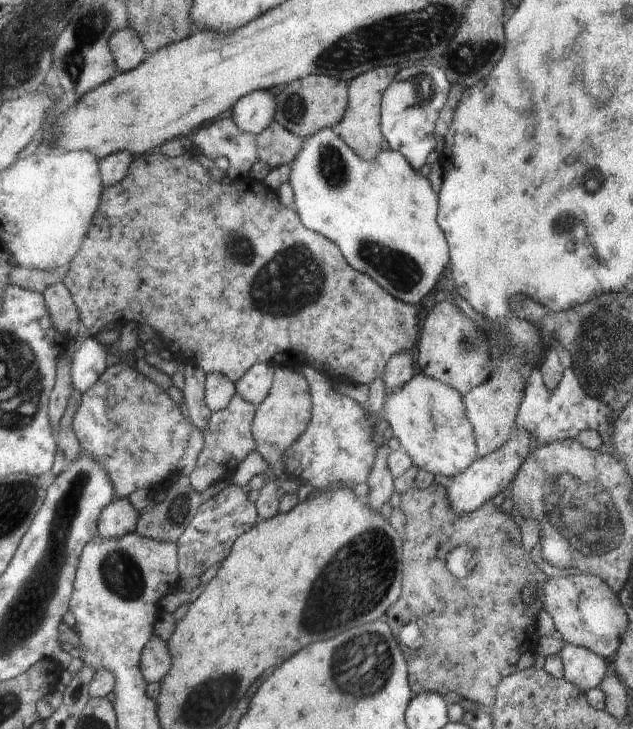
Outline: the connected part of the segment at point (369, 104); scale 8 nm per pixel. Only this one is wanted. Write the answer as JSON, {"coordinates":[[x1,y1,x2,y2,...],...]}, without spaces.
{"coordinates":[[387,65,378,69,373,69,368,73,360,74,358,77,349,81,349,106,342,118,340,125,339,138,364,159,377,158,382,152,380,142,382,142,382,114,381,106,383,94,387,91,388,86,392,84,395,77,399,74,400,66]]}

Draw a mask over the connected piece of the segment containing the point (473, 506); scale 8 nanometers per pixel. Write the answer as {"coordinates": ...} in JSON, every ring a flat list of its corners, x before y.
{"coordinates":[[515,430,502,449,498,449,484,458,478,458,470,468,453,477,450,487,447,488,450,492,451,506,460,513,472,513,501,491,506,488,509,490,511,483,516,480,523,462,530,456,534,445,528,432]]}

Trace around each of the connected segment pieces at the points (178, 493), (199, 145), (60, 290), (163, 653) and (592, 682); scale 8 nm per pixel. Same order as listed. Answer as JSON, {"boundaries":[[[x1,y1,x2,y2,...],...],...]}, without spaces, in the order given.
{"boundaries":[[[190,476,176,477,168,485,165,500,160,504,150,506,143,512,137,533,158,541,179,542,180,538,187,533,187,529,192,525,192,522,195,522,196,516,200,513,204,504,204,494,196,490]],[[230,118,212,122,198,131,193,145,198,152,202,150,208,158,224,157,230,161,230,178,244,178,257,160,255,136,237,130]],[[65,283,54,284,44,290,49,310,56,327,78,340,81,313,72,292]],[[155,636,144,650,141,670,145,678,150,684,163,683,172,673,173,665,169,642,164,642,160,636]],[[564,642,559,656,564,666,564,678,584,694,599,688,610,672,609,662,583,647]]]}

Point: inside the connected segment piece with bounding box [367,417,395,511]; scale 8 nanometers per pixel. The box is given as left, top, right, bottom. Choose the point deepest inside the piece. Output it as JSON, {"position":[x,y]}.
{"position":[380,482]}

